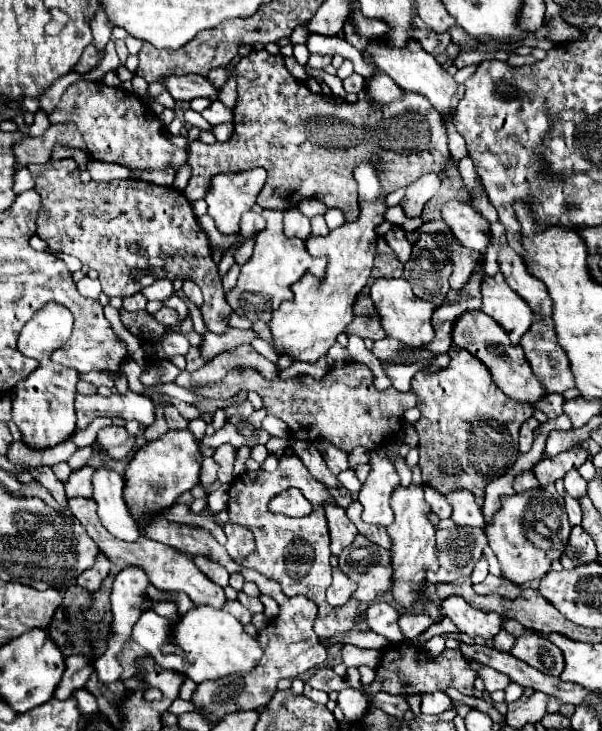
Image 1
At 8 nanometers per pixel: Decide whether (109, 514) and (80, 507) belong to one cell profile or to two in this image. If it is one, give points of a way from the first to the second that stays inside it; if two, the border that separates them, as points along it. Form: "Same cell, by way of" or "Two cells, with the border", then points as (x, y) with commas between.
Two cells, with the border (92, 498), (98, 505), (97, 513), (103, 527), (111, 535), (128, 542), (133, 542), (143, 535)

